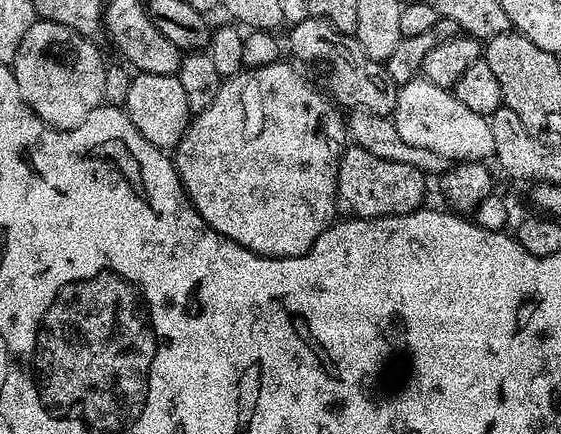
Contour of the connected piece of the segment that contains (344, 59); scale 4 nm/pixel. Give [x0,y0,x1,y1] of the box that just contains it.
[287,18,398,117]

